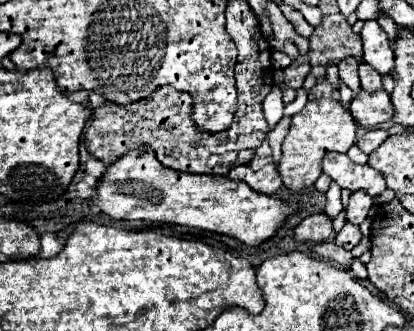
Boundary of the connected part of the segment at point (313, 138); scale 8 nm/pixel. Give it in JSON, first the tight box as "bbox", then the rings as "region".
{"bbox":[278,98,358,192],"region":[[[320,98],[308,102],[298,114],[292,116],[290,132],[282,142],[282,158],[278,162],[278,172],[288,190],[298,192],[306,186],[314,186],[322,174],[322,158],[326,152],[348,152],[356,140],[358,124],[352,120],[350,112],[342,108],[340,102],[332,98]]]}

